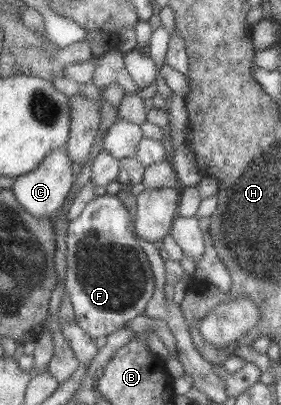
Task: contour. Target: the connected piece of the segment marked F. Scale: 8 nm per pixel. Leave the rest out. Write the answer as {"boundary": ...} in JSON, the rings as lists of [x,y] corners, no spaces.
{"boundary":[[[104,194],[92,199],[83,211],[68,222],[66,293],[73,305],[74,320],[91,339],[107,337],[144,313],[154,292],[154,275],[145,251],[132,234],[133,221],[123,202],[115,195]]]}

